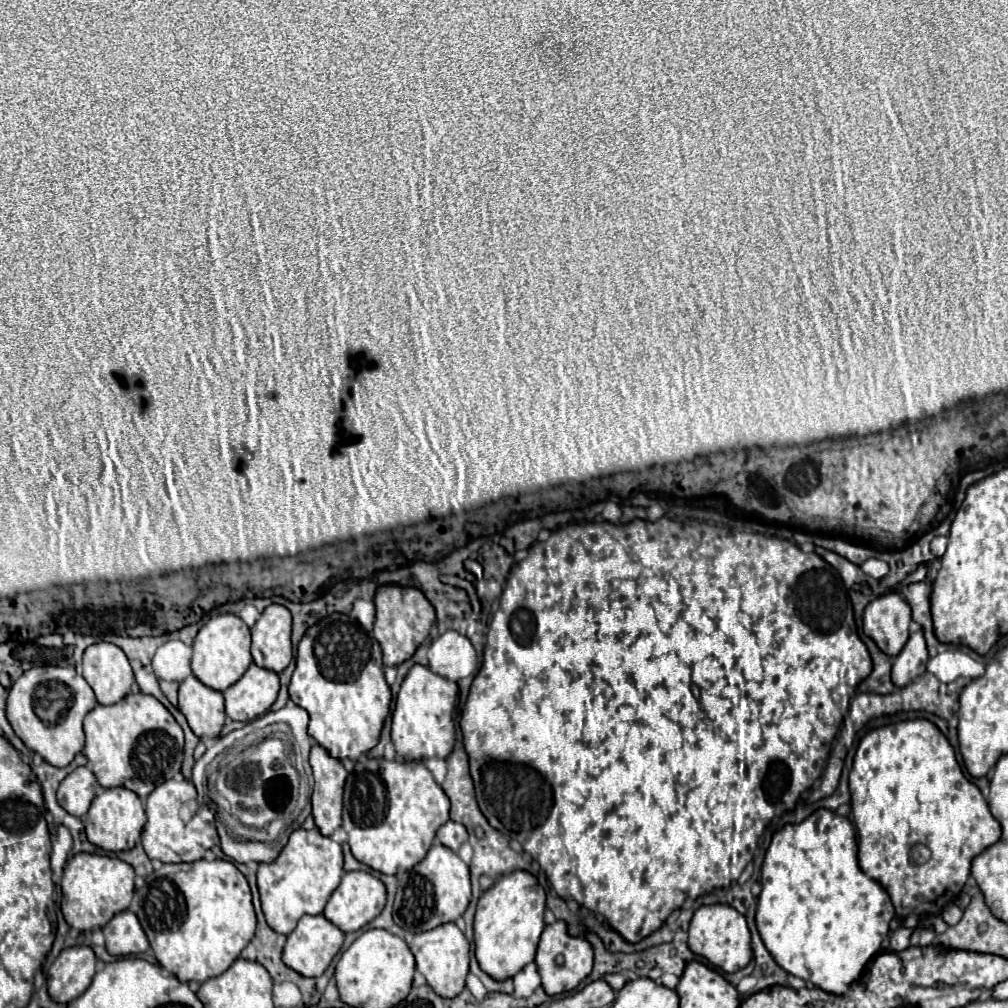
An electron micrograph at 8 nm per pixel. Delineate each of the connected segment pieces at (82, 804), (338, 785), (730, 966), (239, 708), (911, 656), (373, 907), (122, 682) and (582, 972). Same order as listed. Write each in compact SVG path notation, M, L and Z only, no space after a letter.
M76 767L58 787L58 803L70 815L82 817L98 793L98 781L88 767Z
M312 745L310 751L310 767L314 771L314 793L312 793L312 815L316 821L316 827L322 835L332 835L340 823L342 823L342 793L344 793L344 781L346 781L346 769L340 759L332 757L322 745Z
M702 905L694 911L688 931L688 947L700 955L706 957L712 965L724 969L726 973L734 973L742 967L746 967L752 959L752 947L750 947L750 931L746 925L746 919L742 913L738 913L730 905Z
M252 663L246 673L224 691L226 715L236 721L254 721L276 701L280 689L278 675Z
M918 629L910 633L910 639L906 641L904 649L892 661L894 685L904 687L906 683L920 677L920 673L926 671L926 661L928 661L928 649L924 641L924 631Z
M348 871L348 873L344 873L338 889L328 899L324 917L328 921L332 921L336 927L340 927L344 933L350 933L350 931L362 929L366 923L370 923L374 917L378 917L382 913L384 905L386 905L386 887L378 877L374 877L368 871Z
M100 641L86 647L82 655L84 679L96 693L98 703L114 705L130 693L134 673L118 645Z
M554 921L552 925L544 927L534 961L538 965L540 977L544 977L544 991L548 995L558 995L578 987L578 983L590 975L594 953L592 953L592 945L582 935L574 937L568 933L566 921Z

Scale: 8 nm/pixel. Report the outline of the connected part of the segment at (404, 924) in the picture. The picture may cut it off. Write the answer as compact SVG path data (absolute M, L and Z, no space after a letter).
M432 843L426 857L414 865L410 871L398 875L398 893L394 899L394 921L406 933L422 933L434 929L442 923L456 921L470 903L470 873L468 865L452 849Z

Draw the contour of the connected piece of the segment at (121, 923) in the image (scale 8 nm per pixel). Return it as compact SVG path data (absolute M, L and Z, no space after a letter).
M126 909L114 915L104 927L106 949L112 955L140 955L148 949L146 933L134 911Z

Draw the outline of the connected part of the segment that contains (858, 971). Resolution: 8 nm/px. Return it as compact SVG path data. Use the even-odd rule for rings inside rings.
M816 809L796 825L784 825L772 835L760 873L762 893L758 895L756 927L774 961L788 973L810 981L828 993L846 993L862 975L868 961L880 951L882 939L894 917L886 889L872 881L858 865L858 843L854 825L830 809Z

